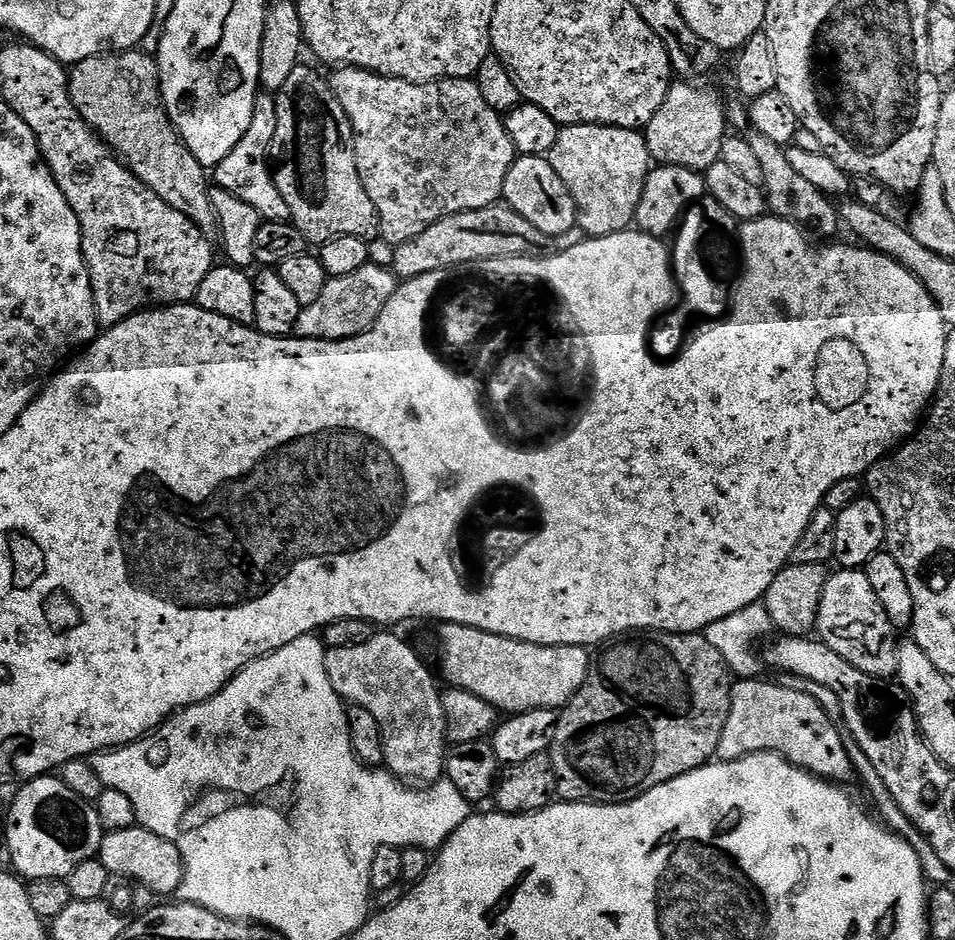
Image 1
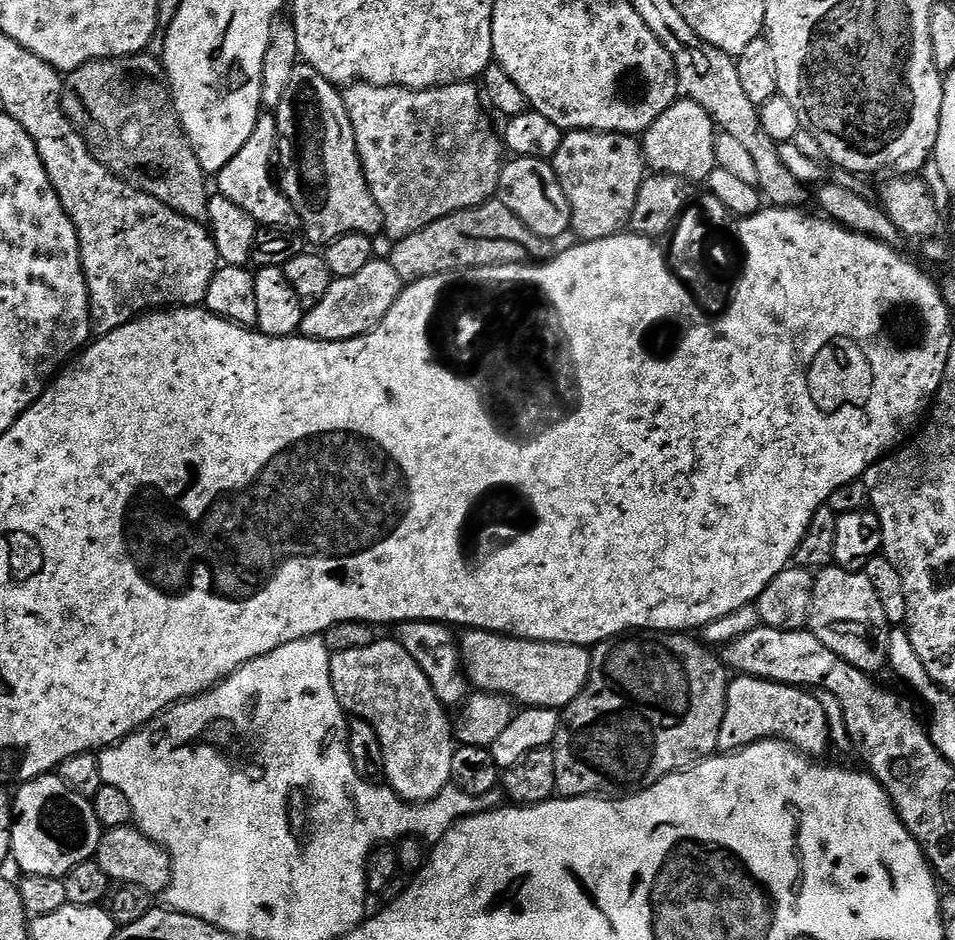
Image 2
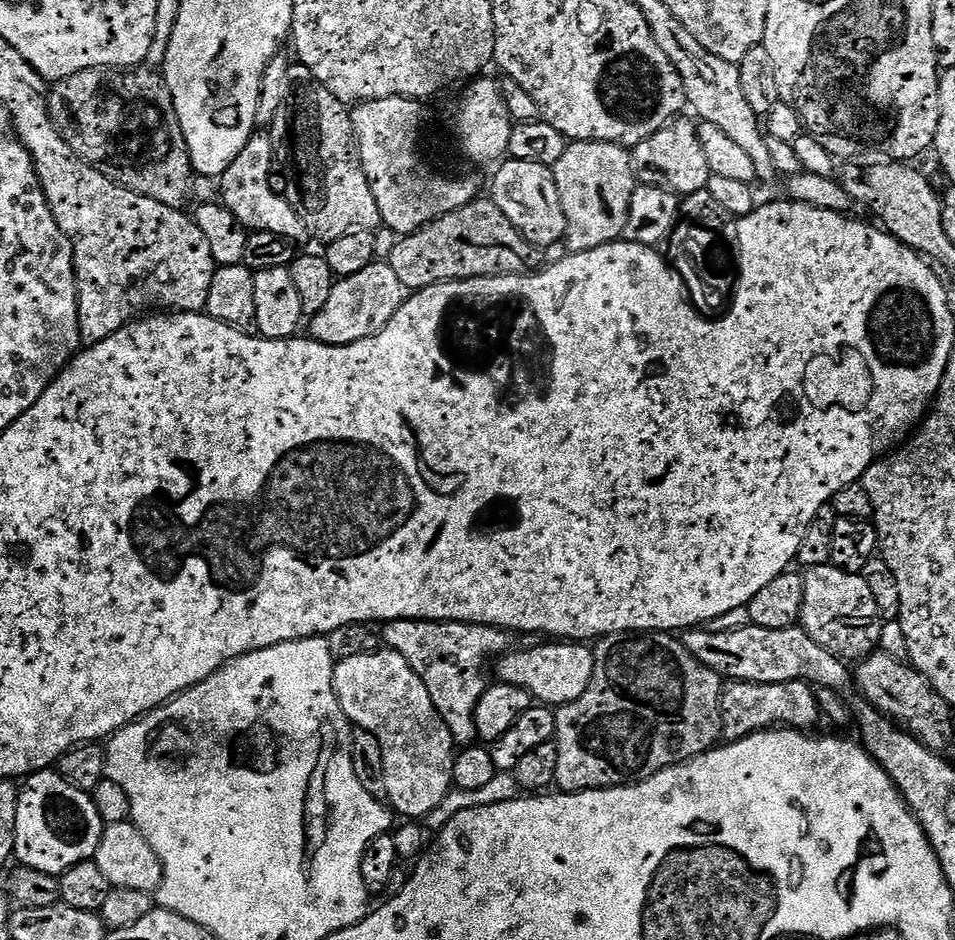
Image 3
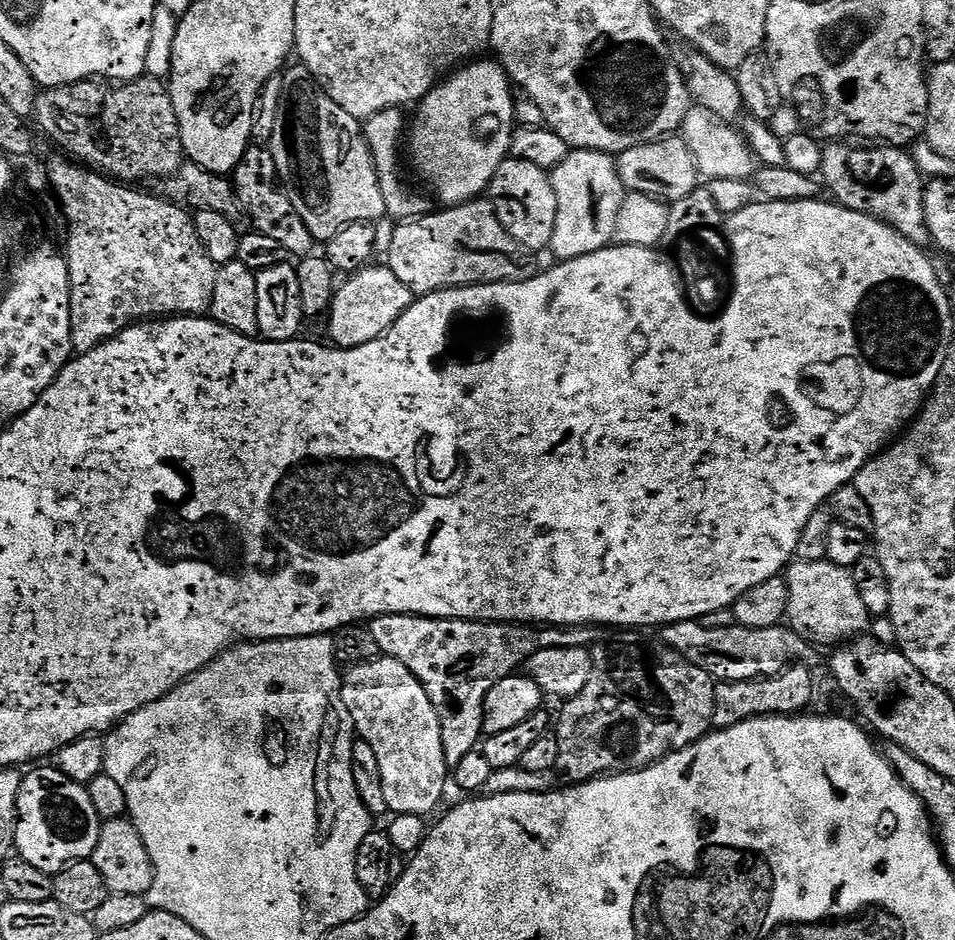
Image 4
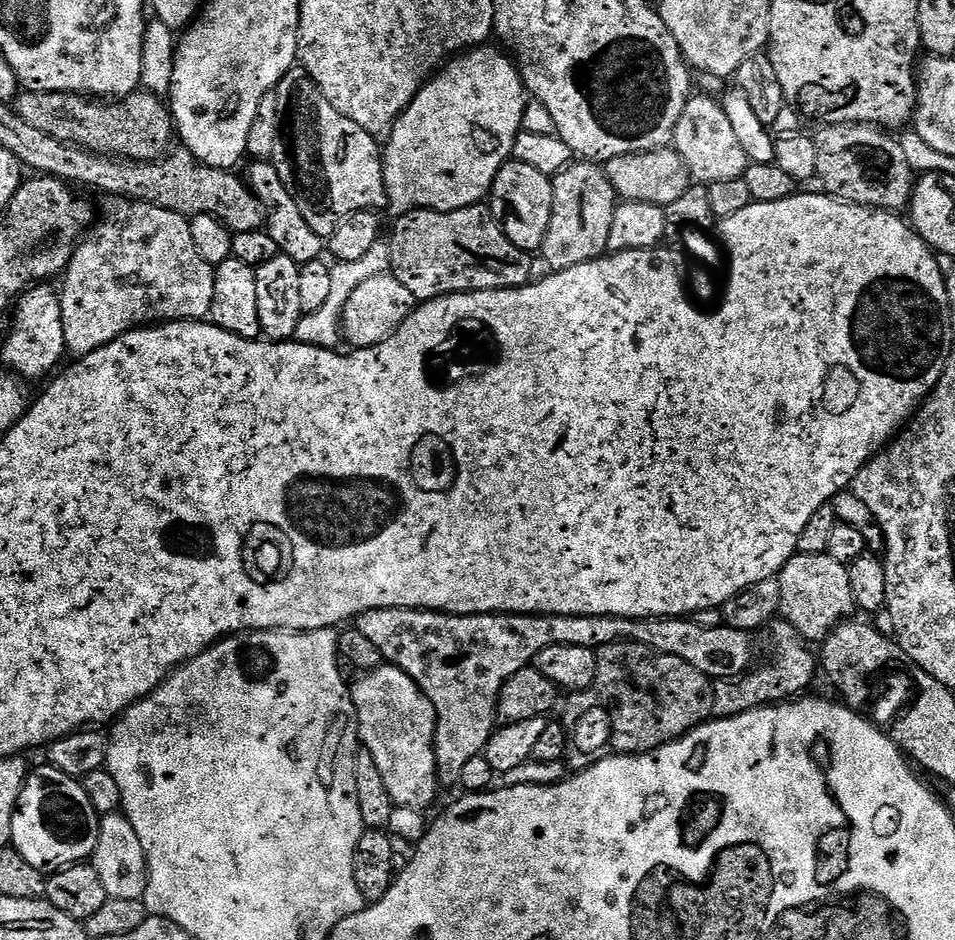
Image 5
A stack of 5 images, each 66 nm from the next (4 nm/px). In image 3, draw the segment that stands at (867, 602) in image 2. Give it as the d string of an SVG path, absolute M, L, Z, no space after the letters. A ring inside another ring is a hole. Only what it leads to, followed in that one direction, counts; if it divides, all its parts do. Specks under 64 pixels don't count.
M830 563L807 569L803 578L804 601L800 611L800 624L810 634L810 638L818 642L818 646L826 646L826 650L841 658L871 656L880 648L880 635L885 621L863 575L835 568Z

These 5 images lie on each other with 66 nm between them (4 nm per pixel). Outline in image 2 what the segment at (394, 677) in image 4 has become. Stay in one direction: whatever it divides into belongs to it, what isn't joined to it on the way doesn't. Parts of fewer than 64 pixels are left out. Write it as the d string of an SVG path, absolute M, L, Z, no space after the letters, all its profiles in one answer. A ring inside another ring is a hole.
M378 638L362 650L333 652L330 682L345 713L374 726L378 742L382 742L383 779L387 787L410 804L425 804L427 800L435 800L443 788L453 783L452 767L458 744L454 739L454 724L450 716L448 720L449 709L440 701L438 694L434 694L434 686L430 686L430 678L422 674L422 666L418 666L418 662L414 662L414 658L406 654L399 640Z

